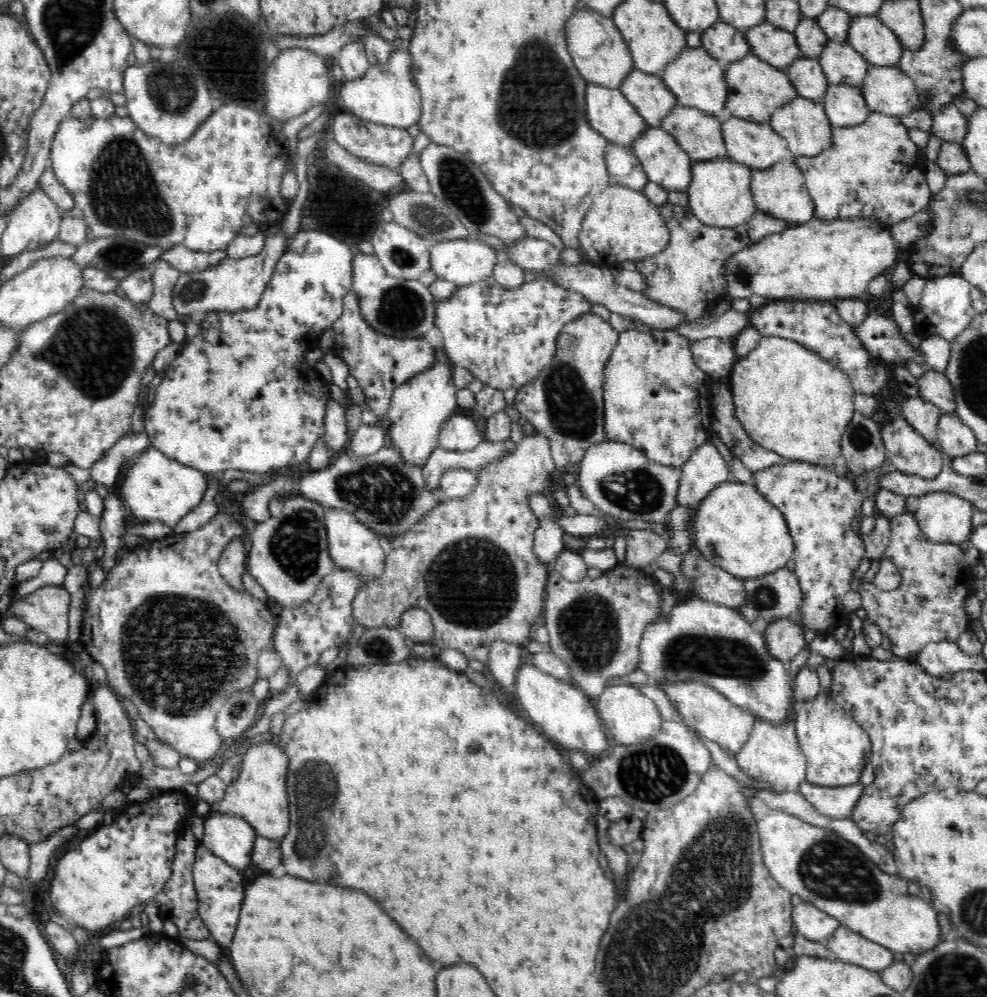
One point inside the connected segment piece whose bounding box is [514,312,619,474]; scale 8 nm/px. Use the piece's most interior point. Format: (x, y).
(565, 402)

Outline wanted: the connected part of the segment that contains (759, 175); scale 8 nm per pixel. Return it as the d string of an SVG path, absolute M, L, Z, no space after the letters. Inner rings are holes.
M782 159L767 169L751 169L751 193L758 211L791 226L804 224L815 216L814 201L794 159Z

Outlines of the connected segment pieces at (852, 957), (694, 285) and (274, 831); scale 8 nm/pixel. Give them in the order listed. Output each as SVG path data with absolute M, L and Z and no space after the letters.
M842 924L825 943L835 954L836 960L861 966L875 973L888 968L894 961L891 950L864 938Z
M674 205L672 218L669 222L666 222L666 226L669 235L666 248L658 254L652 254L636 262L639 275L644 277L641 293L652 302L669 307L674 311L680 311L690 320L698 320L706 314L710 302L714 302L715 299L719 299L720 296L726 294L726 265L730 258L740 250L751 246L753 242L749 239L749 236L742 236L733 229L718 229L718 227L706 226L692 214L689 205Z
M277 740L263 741L259 744L251 744L246 749L246 752L241 755L237 761L237 771L234 775L234 781L228 786L224 798L218 805L214 806L211 812L221 811L222 814L238 814L250 823L257 831L257 836L269 838L280 842L283 836L287 833L287 828L290 826L290 813L288 812L288 797L287 797L287 773L289 770L289 758L284 750L278 746Z

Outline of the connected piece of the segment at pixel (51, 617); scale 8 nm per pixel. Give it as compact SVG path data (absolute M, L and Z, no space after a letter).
M39 587L26 595L19 605L10 603L3 617L20 618L28 628L36 628L61 645L68 638L70 602L70 592L64 588Z

